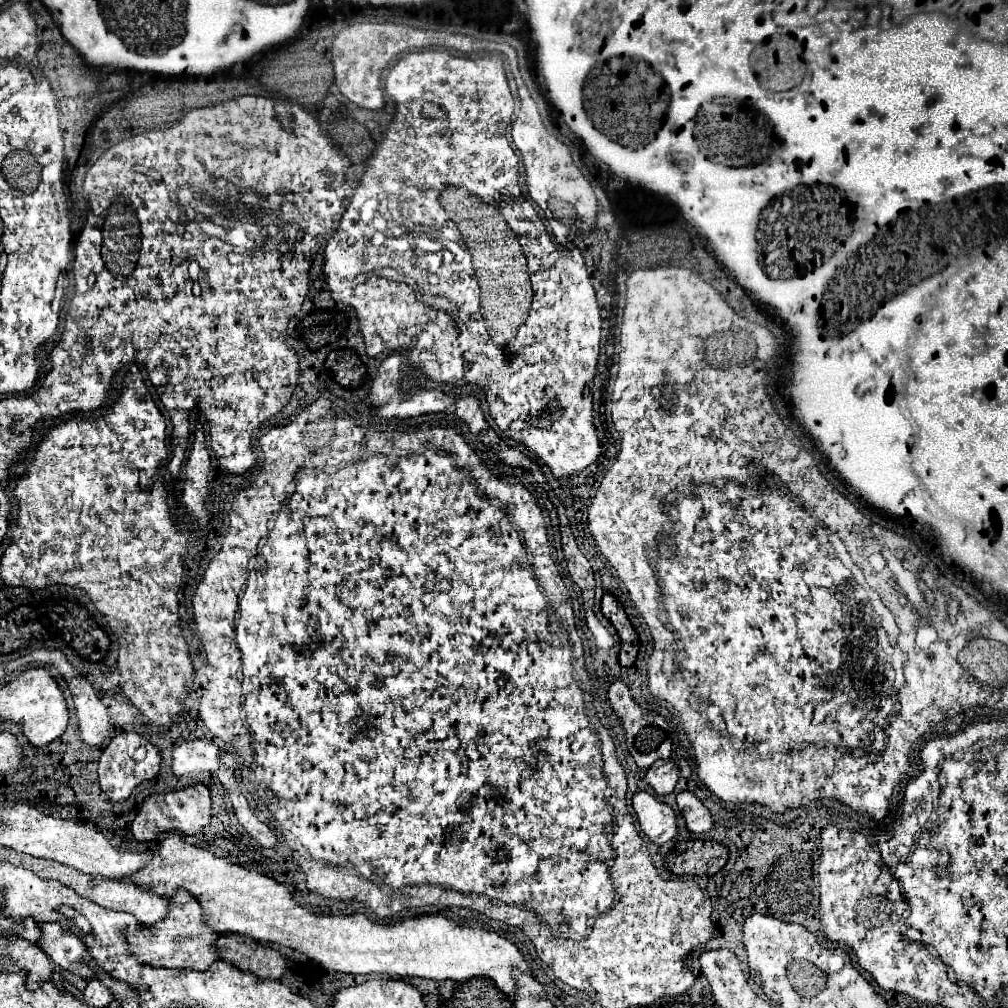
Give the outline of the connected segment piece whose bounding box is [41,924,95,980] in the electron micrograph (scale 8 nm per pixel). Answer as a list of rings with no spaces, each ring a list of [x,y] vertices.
[[[43,924],[41,928],[43,928],[41,948],[51,956],[51,960],[57,966],[87,980],[95,976],[93,966],[81,962],[81,956],[87,954],[87,948],[79,936],[63,932],[63,928],[59,928],[57,924]]]

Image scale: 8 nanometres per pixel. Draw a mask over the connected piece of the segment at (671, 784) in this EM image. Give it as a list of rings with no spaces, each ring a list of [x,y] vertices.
[[[657,760],[645,774],[647,784],[657,792],[657,794],[671,794],[679,782],[679,768],[675,760]]]

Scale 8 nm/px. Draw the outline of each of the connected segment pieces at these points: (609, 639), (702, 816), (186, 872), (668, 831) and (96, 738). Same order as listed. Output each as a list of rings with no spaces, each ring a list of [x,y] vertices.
[[[583,600],[583,602],[585,602],[585,620],[587,620],[589,630],[595,636],[597,646],[601,646],[601,648],[613,648],[615,646],[615,636],[597,620],[597,616],[593,612],[593,600]]]
[[[683,790],[677,794],[677,808],[687,822],[687,828],[693,834],[709,832],[713,828],[713,816],[711,816],[709,808],[689,790]]]
[[[173,834],[173,836],[169,836],[169,838],[165,838],[165,840],[159,844],[159,848],[155,850],[153,858],[149,860],[149,864],[147,864],[147,866],[143,866],[139,872],[135,872],[129,880],[131,880],[133,884],[139,884],[139,886],[143,886],[143,888],[151,888],[151,890],[155,890],[157,894],[167,897],[172,897],[179,889],[179,886],[181,886],[181,888],[185,888],[187,892],[191,892],[191,894],[193,894],[193,896],[201,902],[201,906],[203,906],[203,910],[205,910],[205,920],[209,922],[209,926],[211,926],[215,932],[219,932],[219,934],[245,934],[245,936],[251,936],[253,940],[259,940],[259,942],[277,942],[277,944],[281,944],[281,946],[293,948],[293,950],[297,950],[297,952],[301,952],[301,954],[309,956],[311,960],[319,962],[323,968],[327,968],[327,970],[335,970],[335,972],[345,972],[345,974],[353,974],[353,976],[379,976],[379,974],[381,974],[381,976],[391,976],[391,978],[393,978],[393,976],[399,976],[399,978],[413,978],[413,976],[419,976],[419,978],[431,978],[431,980],[437,980],[437,982],[443,982],[443,980],[465,982],[465,980],[475,978],[475,976],[487,976],[487,978],[491,978],[491,980],[497,984],[497,988],[499,988],[499,990],[503,990],[509,998],[515,998],[515,996],[517,996],[517,980],[513,978],[513,970],[515,970],[515,968],[517,968],[517,970],[521,970],[521,972],[525,972],[525,974],[529,974],[529,976],[535,976],[535,974],[533,974],[533,970],[531,970],[531,966],[525,962],[525,958],[523,958],[521,950],[517,948],[517,944],[509,942],[507,938],[499,936],[497,932],[485,930],[485,928],[481,928],[481,926],[459,924],[459,922],[455,922],[455,920],[451,920],[451,918],[445,918],[445,916],[441,916],[441,914],[407,918],[407,920],[403,920],[403,922],[397,922],[397,924],[387,924],[387,926],[377,924],[377,922],[369,920],[369,918],[367,918],[367,916],[363,916],[363,914],[345,914],[345,916],[339,916],[339,914],[337,914],[337,916],[317,916],[317,914],[307,912],[303,906],[299,906],[299,904],[295,902],[293,894],[291,894],[291,892],[287,892],[287,886],[285,886],[285,884],[279,884],[277,880],[273,880],[273,878],[269,878],[269,876],[263,876],[263,874],[259,874],[259,872],[251,872],[251,870],[247,870],[247,868],[243,868],[243,866],[231,864],[231,862],[227,862],[227,860],[223,860],[223,858],[215,856],[213,852],[207,852],[207,850],[197,848],[197,846],[191,846],[191,844],[183,842],[183,840],[181,840],[179,836],[175,836],[175,834]]]
[[[637,792],[631,804],[641,830],[651,842],[667,844],[677,836],[677,814],[657,796],[649,792]]]
[[[93,686],[73,688],[73,702],[77,708],[79,720],[79,738],[87,746],[101,746],[109,730],[109,710],[95,694]]]

